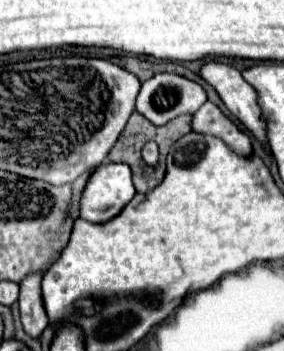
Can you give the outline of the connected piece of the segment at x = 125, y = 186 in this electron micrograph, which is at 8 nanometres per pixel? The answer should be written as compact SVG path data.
M100 164L90 174L84 192L80 194L80 218L88 222L108 222L136 194L128 164Z

